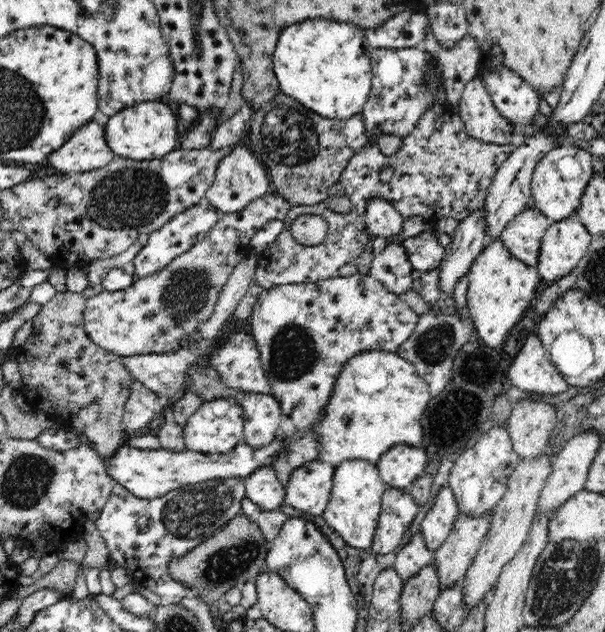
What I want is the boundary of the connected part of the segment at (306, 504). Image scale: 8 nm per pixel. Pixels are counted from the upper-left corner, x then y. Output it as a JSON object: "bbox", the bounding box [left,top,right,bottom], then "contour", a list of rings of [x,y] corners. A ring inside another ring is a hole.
{"bbox":[284,460,335,516],"contour":[[[320,460],[293,470],[285,486],[284,502],[296,510],[322,516],[330,500],[335,466]]]}

